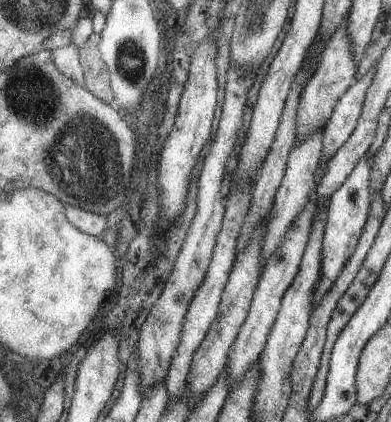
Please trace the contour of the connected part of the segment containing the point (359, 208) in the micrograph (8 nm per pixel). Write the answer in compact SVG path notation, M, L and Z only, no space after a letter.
M365 153L343 184L333 193L328 204L328 221L326 222L323 249L323 277L316 288L314 307L320 304L328 290L334 285L335 279L338 279L339 273L343 270L343 265L346 265L353 256L358 242L362 238L363 229L369 220L370 204L373 200L370 191L372 161L373 159Z

